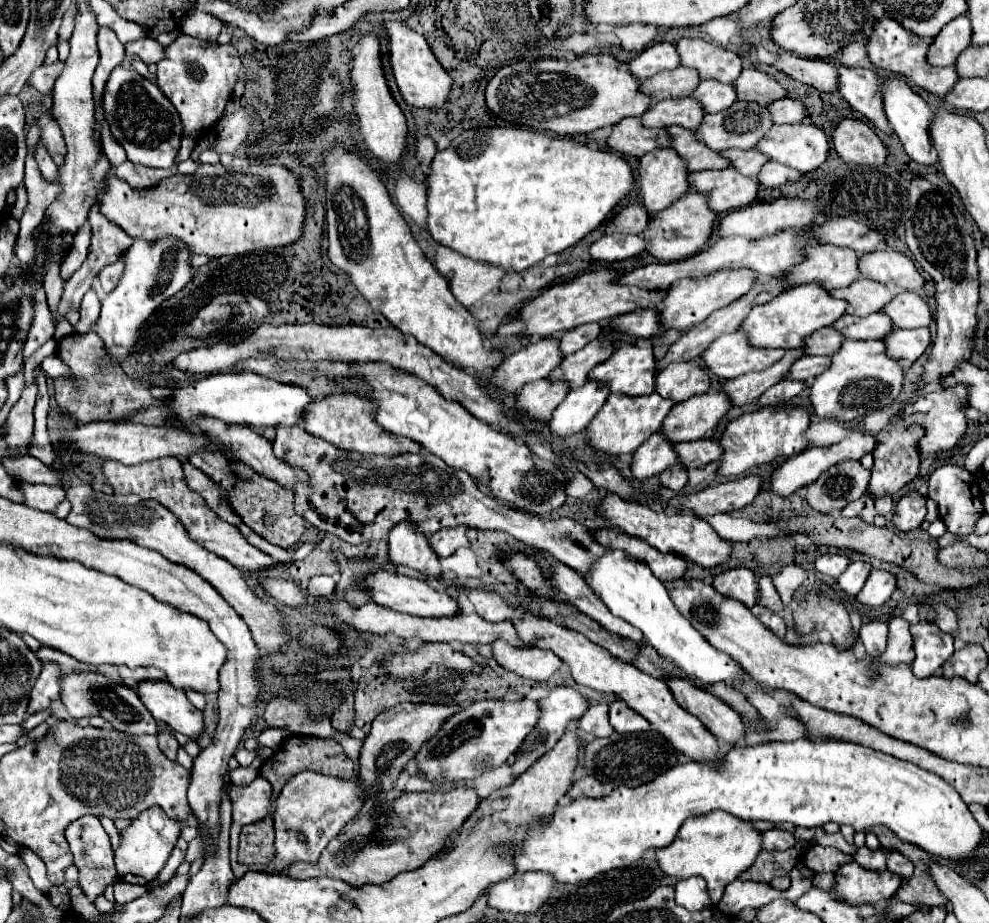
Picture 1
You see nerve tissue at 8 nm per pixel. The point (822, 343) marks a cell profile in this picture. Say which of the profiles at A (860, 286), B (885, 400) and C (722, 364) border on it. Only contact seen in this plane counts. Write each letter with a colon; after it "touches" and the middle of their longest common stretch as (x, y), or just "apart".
A: apart
B: touches (837, 348)
C: apart

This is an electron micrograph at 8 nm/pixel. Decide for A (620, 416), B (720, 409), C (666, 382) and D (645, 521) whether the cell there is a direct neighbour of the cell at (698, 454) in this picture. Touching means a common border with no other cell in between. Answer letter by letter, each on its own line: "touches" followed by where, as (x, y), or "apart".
A: apart
B: touches (691, 440)
C: apart
D: apart

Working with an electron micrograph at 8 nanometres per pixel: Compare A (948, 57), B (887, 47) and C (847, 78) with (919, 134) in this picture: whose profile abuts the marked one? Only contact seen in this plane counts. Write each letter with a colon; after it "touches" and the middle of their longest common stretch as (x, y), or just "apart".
A: apart
B: touches (904, 78)
C: touches (883, 108)

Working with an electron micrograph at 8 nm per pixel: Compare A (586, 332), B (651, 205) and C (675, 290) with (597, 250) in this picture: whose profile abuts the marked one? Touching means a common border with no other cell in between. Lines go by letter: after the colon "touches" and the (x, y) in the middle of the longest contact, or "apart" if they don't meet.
A: apart
B: apart
C: apart

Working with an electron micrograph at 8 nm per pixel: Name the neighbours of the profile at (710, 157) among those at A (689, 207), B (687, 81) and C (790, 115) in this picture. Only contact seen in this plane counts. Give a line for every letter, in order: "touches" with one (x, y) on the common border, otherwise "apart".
A: apart
B: apart
C: apart

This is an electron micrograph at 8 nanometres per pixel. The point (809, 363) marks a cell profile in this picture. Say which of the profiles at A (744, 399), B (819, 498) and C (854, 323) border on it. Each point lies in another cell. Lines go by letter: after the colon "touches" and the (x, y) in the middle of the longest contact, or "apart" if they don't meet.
A: touches (789, 366)
B: apart
C: apart

